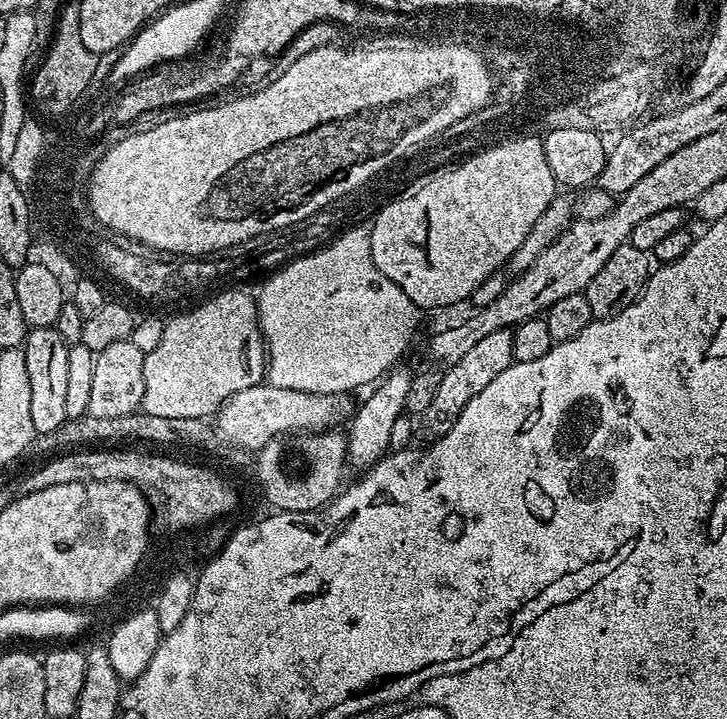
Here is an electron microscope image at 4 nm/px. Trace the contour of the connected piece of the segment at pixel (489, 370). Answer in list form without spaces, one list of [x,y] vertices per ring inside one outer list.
[[[511,328],[494,330],[494,334],[482,338],[461,360],[443,369],[438,390],[434,390],[430,406],[426,406],[423,412],[419,413],[415,435],[419,439],[421,436],[424,439],[421,441],[424,442],[445,436],[454,426],[454,422],[458,422],[458,414],[462,414],[466,402],[470,402],[470,398],[475,398],[485,386],[490,386],[490,382],[494,382],[494,378],[498,378],[498,374],[502,374],[502,370],[509,368],[513,362]]]

